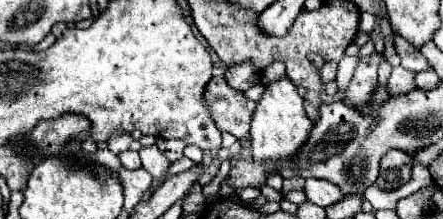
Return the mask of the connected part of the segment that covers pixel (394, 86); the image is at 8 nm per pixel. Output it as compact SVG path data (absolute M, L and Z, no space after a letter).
M398 66L398 68L392 70L392 74L390 74L390 78L388 78L386 84L388 84L388 92L390 94L404 94L404 92L416 88L416 84L414 84L414 72L408 72L402 66Z

